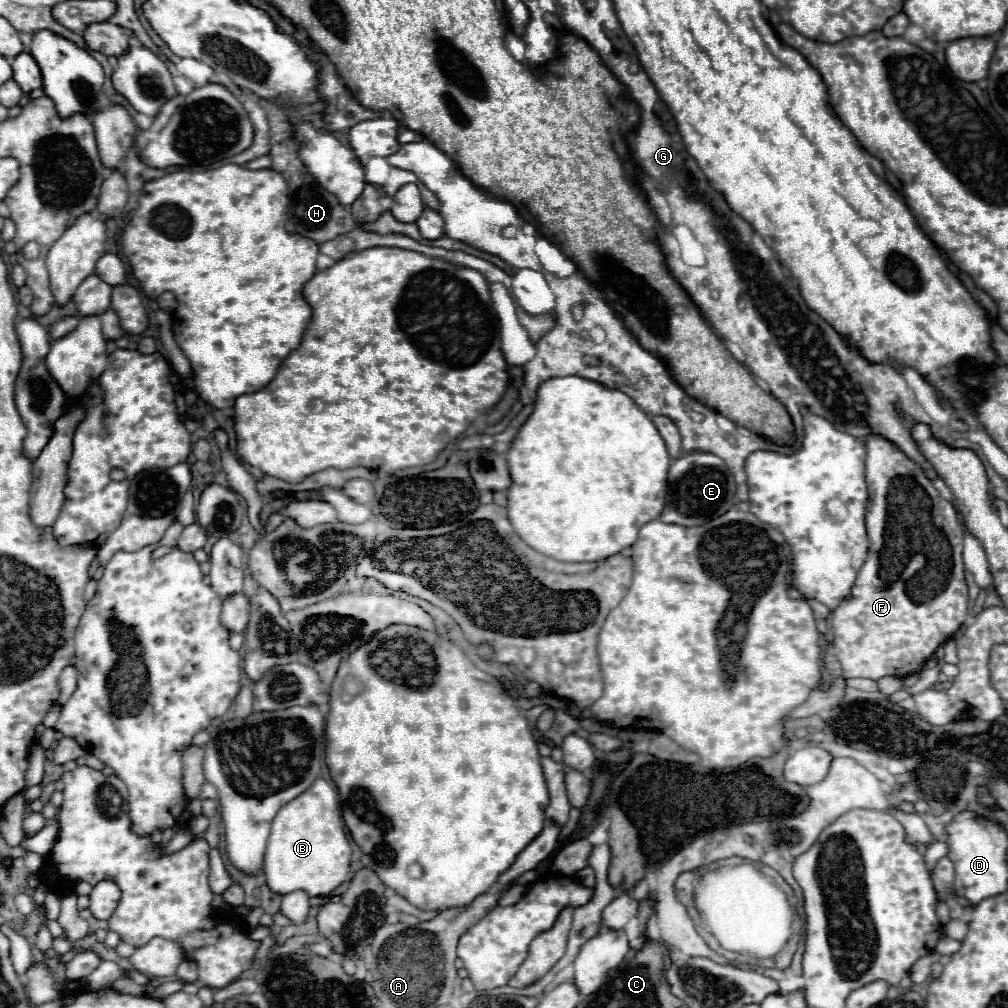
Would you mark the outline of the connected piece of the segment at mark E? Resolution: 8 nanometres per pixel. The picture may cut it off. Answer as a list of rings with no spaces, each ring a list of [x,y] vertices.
[[[689,452],[675,460],[669,468],[669,492],[667,506],[659,520],[681,524],[681,526],[701,526],[711,518],[725,514],[735,504],[735,480],[725,462],[711,452]]]

